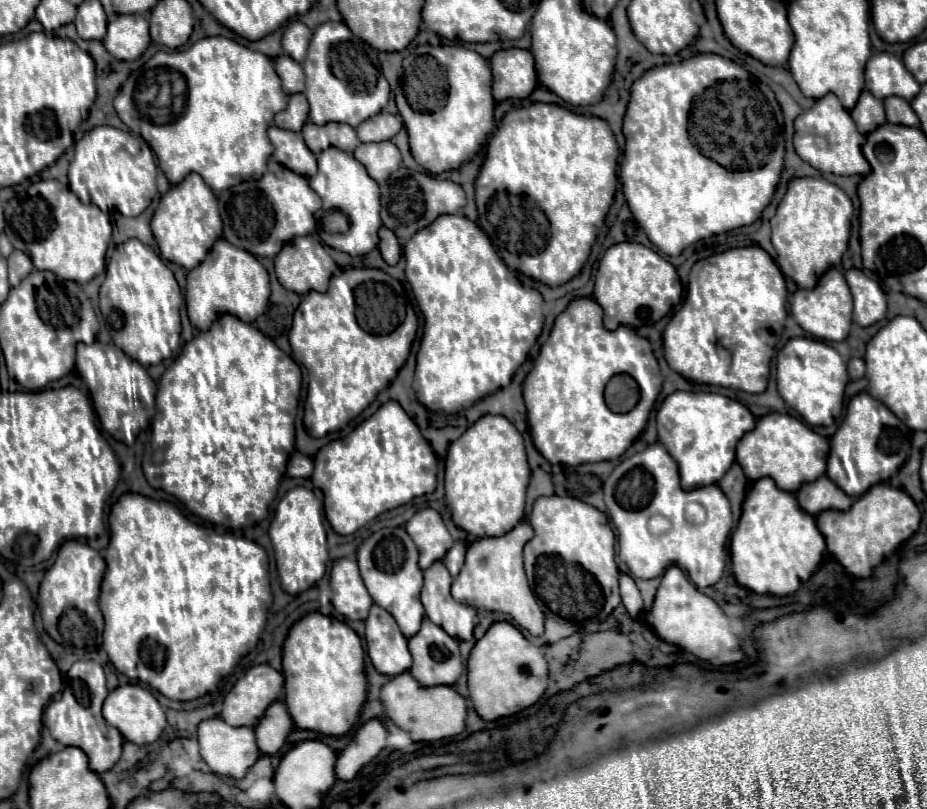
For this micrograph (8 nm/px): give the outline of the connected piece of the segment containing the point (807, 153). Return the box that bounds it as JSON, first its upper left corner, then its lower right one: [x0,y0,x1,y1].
[795,95,871,175]

